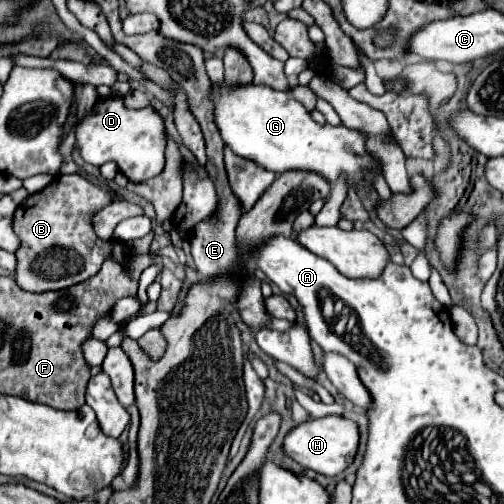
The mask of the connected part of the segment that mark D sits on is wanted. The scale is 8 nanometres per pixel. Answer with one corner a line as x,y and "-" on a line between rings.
120,94
98,98
76,126
76,148
82,160
96,168
106,162
116,162
118,172
122,172
130,182
146,182
158,176
166,164
164,118
152,104
138,110
128,108
124,104
124,96

